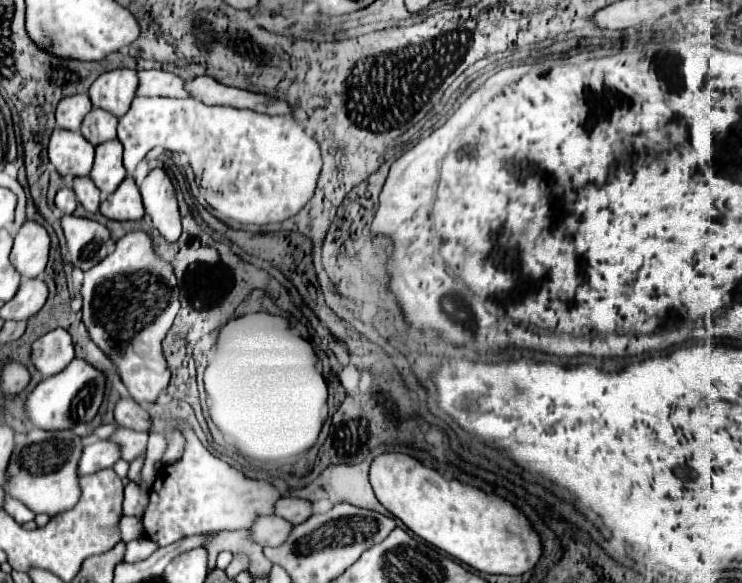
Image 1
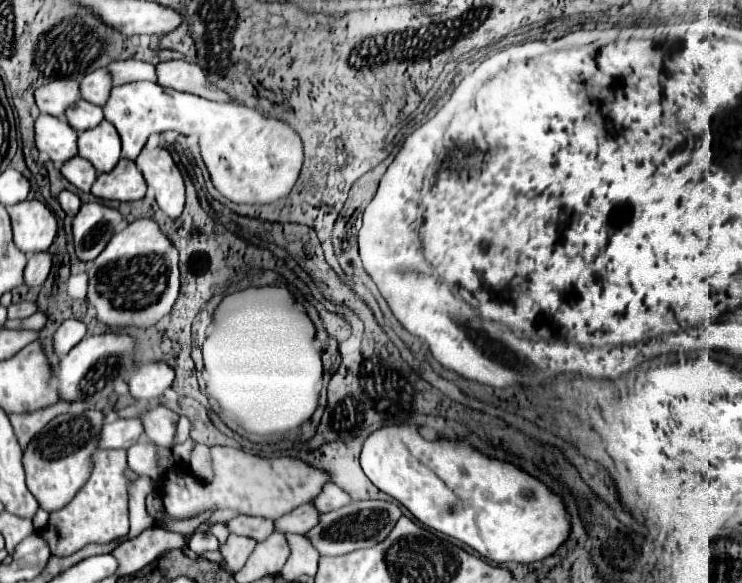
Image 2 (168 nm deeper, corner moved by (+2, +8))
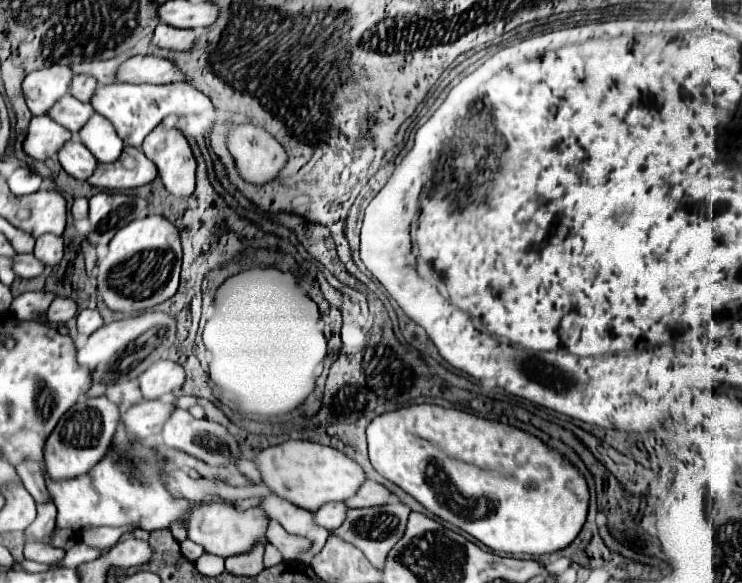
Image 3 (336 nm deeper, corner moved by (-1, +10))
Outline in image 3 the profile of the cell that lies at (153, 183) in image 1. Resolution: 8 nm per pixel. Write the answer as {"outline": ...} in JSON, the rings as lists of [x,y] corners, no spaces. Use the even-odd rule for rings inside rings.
{"outline":[[[159,124],[147,136],[141,150],[151,162],[155,162],[159,176],[171,194],[179,198],[193,194],[197,160],[181,130]]]}

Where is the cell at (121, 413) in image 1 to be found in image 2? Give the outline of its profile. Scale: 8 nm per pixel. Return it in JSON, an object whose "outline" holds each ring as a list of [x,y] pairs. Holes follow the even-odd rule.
{"outline":[[[154,406],[140,414],[140,422],[144,426],[146,436],[152,442],[156,442],[158,446],[164,446],[164,448],[172,446],[176,422],[178,422],[178,416],[172,410],[164,408],[164,406]]]}

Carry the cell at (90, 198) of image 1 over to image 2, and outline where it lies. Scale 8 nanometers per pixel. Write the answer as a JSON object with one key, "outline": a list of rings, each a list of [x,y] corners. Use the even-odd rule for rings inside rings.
{"outline":[[[70,158],[62,168],[60,172],[64,174],[64,178],[74,184],[78,190],[82,192],[90,192],[94,180],[96,180],[96,170],[92,168],[92,164],[84,158]]]}

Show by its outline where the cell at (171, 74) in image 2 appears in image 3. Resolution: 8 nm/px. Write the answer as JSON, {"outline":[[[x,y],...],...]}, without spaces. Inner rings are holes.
{"outline":[[[131,56],[119,66],[119,82],[133,82],[133,84],[169,84],[169,82],[183,82],[181,70],[157,56]]]}

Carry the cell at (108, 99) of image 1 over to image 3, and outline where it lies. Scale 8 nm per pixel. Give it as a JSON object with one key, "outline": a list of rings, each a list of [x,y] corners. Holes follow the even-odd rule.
{"outline":[[[79,74],[79,76],[73,76],[69,92],[77,100],[81,100],[81,102],[89,102],[91,96],[93,96],[93,92],[95,92],[95,88],[97,88],[97,80],[95,78],[85,76],[85,74]]]}

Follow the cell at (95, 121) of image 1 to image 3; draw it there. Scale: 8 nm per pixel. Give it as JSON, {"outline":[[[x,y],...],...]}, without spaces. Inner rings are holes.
{"outline":[[[67,94],[55,102],[55,106],[51,108],[51,112],[47,112],[47,116],[51,116],[51,120],[55,120],[57,124],[61,124],[63,128],[67,128],[69,132],[75,134],[87,124],[87,120],[93,116],[93,112],[95,110],[91,108],[91,104],[79,102],[71,94]]]}

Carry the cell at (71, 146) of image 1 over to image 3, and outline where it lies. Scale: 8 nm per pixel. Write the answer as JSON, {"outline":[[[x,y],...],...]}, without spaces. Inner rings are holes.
{"outline":[[[33,116],[27,128],[23,150],[33,160],[47,160],[53,158],[69,138],[71,132],[55,124],[49,116]]]}

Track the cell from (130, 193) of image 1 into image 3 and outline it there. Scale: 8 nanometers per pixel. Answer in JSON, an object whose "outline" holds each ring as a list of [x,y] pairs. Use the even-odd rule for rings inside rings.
{"outline":[[[125,146],[117,162],[97,164],[93,176],[87,178],[87,182],[99,188],[125,190],[149,184],[153,182],[155,176],[157,176],[155,164],[151,164],[151,160],[147,160],[147,156],[139,148]]]}

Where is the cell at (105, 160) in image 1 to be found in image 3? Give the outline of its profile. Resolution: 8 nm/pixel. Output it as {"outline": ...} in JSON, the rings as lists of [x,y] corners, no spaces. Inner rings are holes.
{"outline":[[[99,114],[91,116],[91,120],[79,130],[79,138],[99,162],[115,162],[123,150],[123,142],[113,124]]]}

